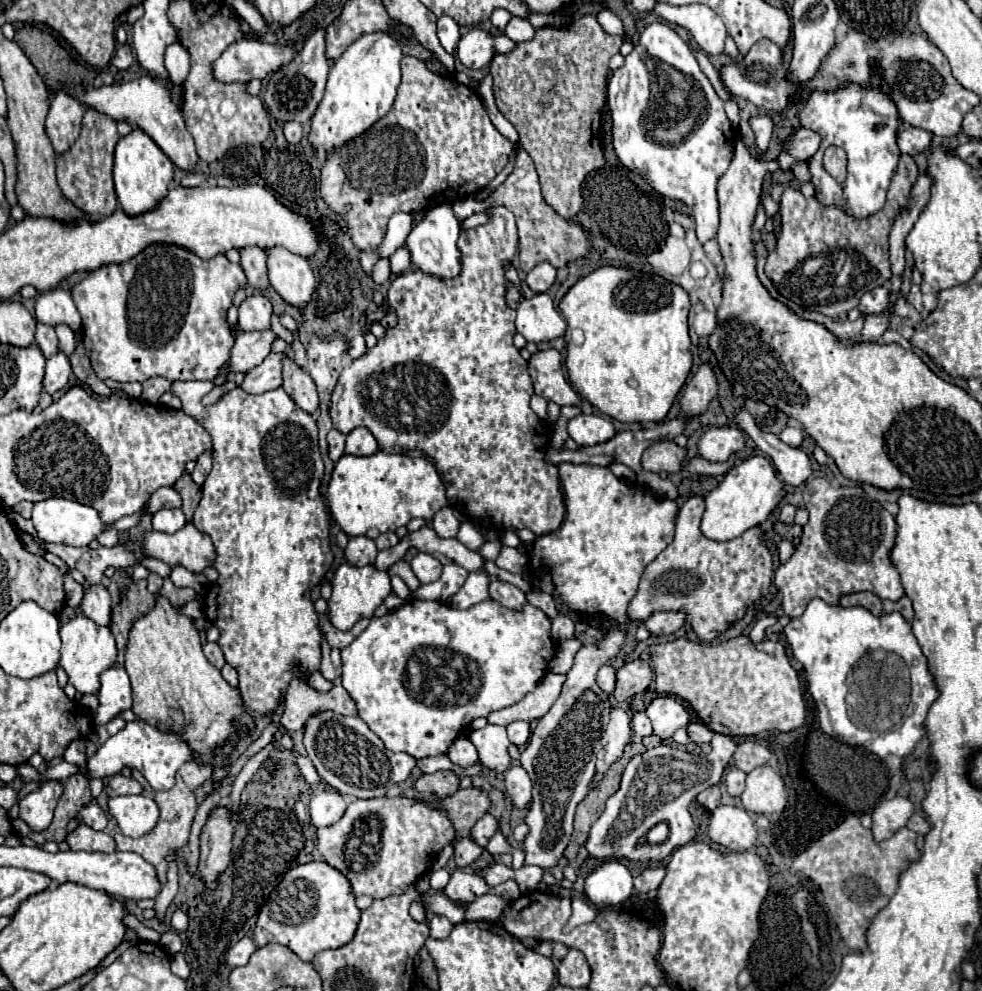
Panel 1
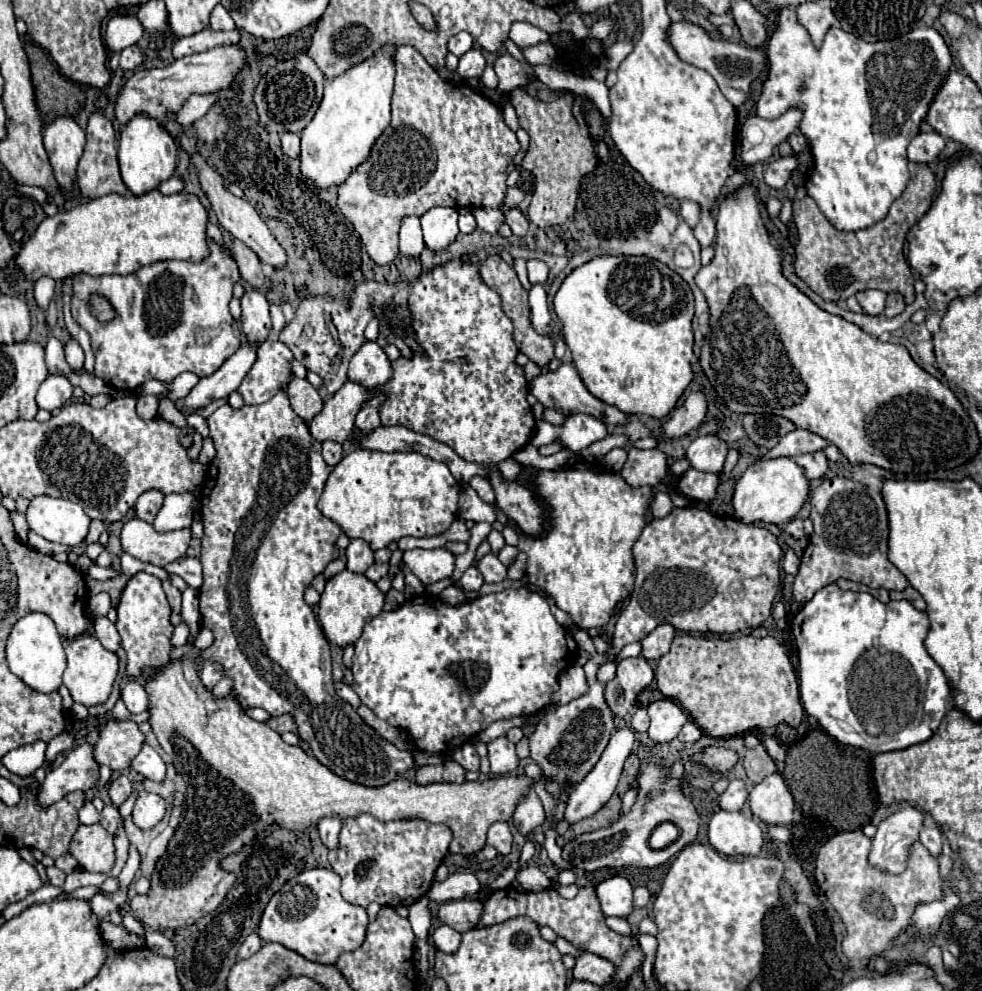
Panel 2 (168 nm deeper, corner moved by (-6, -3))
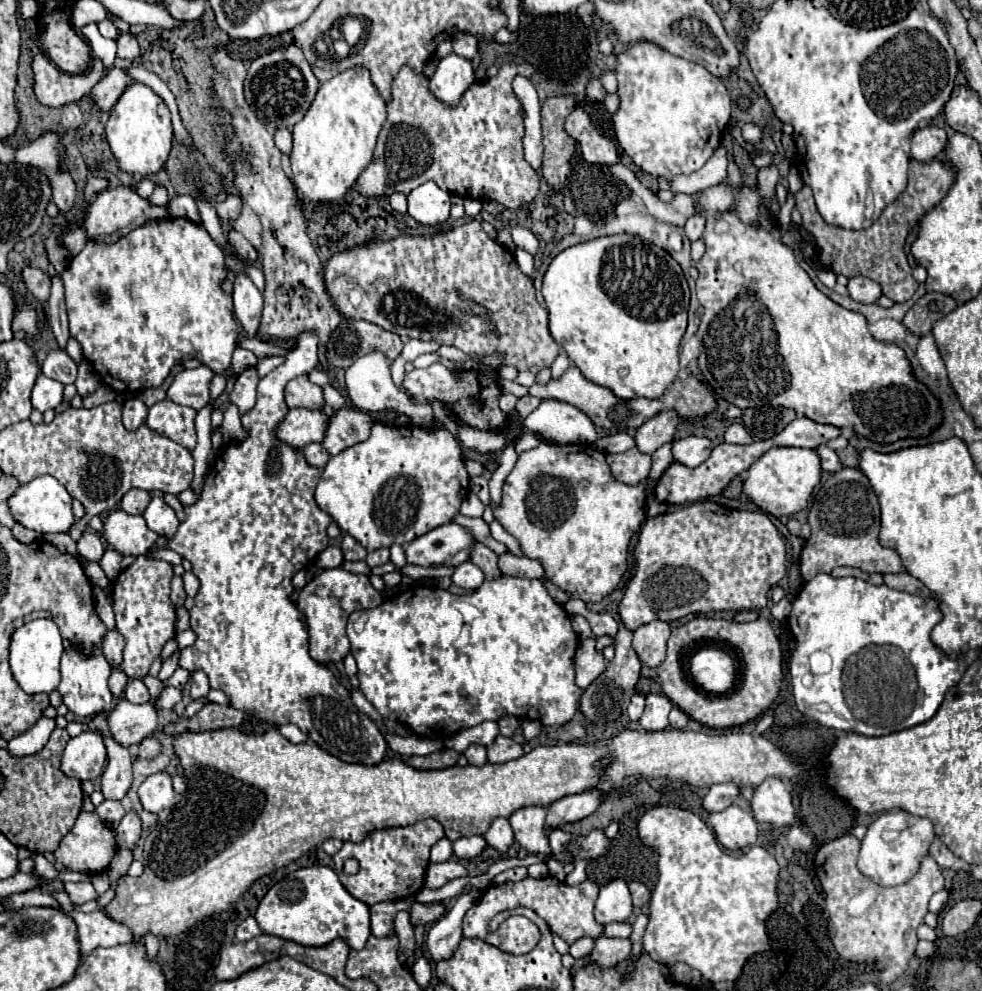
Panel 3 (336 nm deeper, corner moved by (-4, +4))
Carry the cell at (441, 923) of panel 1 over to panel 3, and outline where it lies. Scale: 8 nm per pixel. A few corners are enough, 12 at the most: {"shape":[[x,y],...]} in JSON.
{"shape":[[479,890],[457,896],[431,926],[427,946],[435,962],[451,958],[463,938],[461,920]]}

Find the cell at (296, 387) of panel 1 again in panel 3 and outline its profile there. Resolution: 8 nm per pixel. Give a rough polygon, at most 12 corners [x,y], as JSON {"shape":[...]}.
{"shape":[[305,374],[285,388],[289,408],[321,408],[323,392]]}

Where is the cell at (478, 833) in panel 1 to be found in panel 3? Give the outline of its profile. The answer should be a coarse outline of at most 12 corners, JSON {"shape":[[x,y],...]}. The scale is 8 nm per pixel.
{"shape":[[495,818],[483,836],[499,852],[513,844],[507,818]]}

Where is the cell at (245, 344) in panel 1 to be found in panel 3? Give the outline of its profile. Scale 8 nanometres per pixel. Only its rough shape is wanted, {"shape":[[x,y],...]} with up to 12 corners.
{"shape":[[205,364],[181,370],[167,398],[201,410],[211,400],[215,372]]}

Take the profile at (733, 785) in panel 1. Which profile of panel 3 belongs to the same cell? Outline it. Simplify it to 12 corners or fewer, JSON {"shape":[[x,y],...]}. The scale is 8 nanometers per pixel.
{"shape":[[733,782],[713,784],[703,798],[707,812],[729,808],[739,796]]}

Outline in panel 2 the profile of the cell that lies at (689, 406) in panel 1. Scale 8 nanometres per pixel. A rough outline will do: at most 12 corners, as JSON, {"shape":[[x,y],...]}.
{"shape":[[691,393],[661,425],[663,439],[687,435],[705,421],[703,393]]}

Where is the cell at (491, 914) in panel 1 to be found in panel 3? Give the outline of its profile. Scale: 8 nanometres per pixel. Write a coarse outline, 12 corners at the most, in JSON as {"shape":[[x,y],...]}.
{"shape":[[413,904],[411,924],[431,924],[445,914],[445,904]]}

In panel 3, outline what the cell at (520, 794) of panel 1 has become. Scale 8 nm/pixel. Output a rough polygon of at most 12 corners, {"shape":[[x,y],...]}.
{"shape":[[545,808],[511,814],[515,840],[533,854],[549,854]]}

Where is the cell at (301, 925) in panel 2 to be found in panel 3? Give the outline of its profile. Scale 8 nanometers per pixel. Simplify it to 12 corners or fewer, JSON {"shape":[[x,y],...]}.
{"shape":[[333,868],[287,874],[263,896],[265,934],[361,950],[369,906]]}

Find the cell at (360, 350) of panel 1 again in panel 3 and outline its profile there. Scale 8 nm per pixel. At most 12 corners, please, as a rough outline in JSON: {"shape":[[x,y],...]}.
{"shape":[[375,350],[345,370],[363,412],[395,410],[431,426],[433,410],[411,404],[391,378],[393,360]]}

